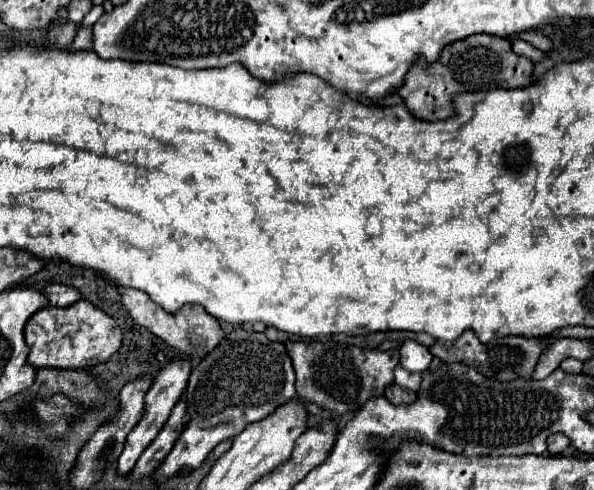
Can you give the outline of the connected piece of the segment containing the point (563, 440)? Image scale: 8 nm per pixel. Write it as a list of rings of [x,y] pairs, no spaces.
[[[552,434],[550,438],[548,438],[548,452],[550,454],[562,454],[566,448],[568,448],[568,438],[566,436],[562,436],[562,434]]]

